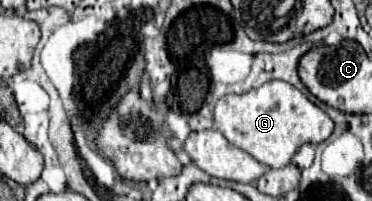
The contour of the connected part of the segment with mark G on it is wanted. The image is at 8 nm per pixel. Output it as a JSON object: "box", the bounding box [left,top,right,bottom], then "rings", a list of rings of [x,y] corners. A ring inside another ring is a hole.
{"box":[214,81,334,167],"rings":[[[268,81],[244,95],[226,95],[214,107],[216,129],[236,147],[250,153],[266,167],[284,167],[304,143],[322,143],[330,137],[334,123],[294,85]]]}

